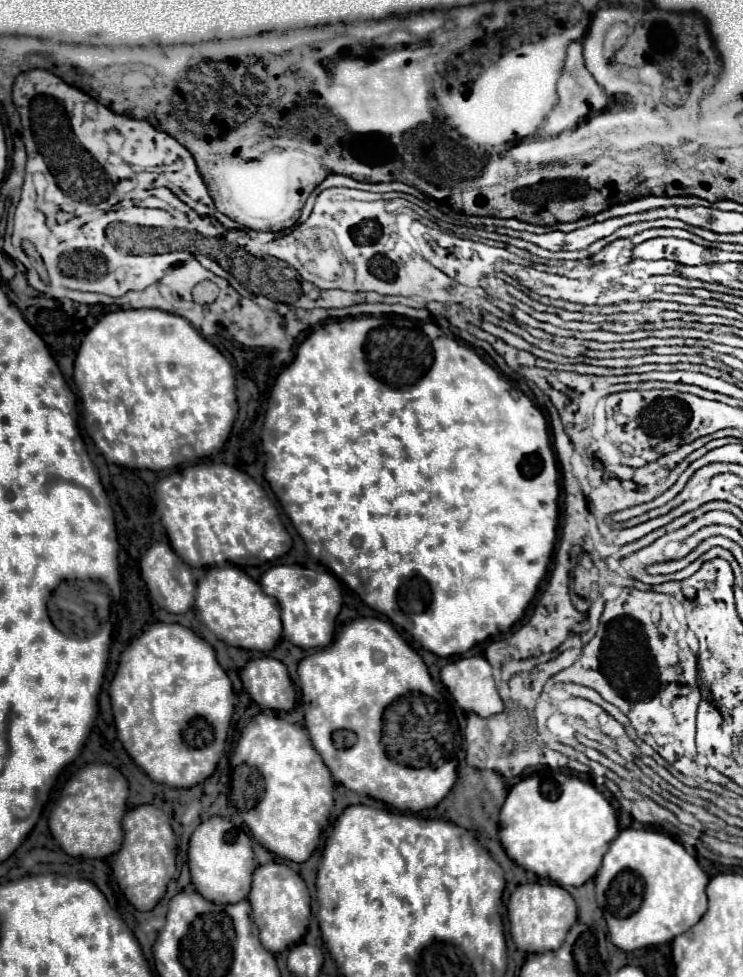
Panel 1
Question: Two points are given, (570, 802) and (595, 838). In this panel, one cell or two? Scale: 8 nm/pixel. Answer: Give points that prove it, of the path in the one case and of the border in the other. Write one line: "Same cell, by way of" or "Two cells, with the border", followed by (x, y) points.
Same cell, by way of (583, 822)

